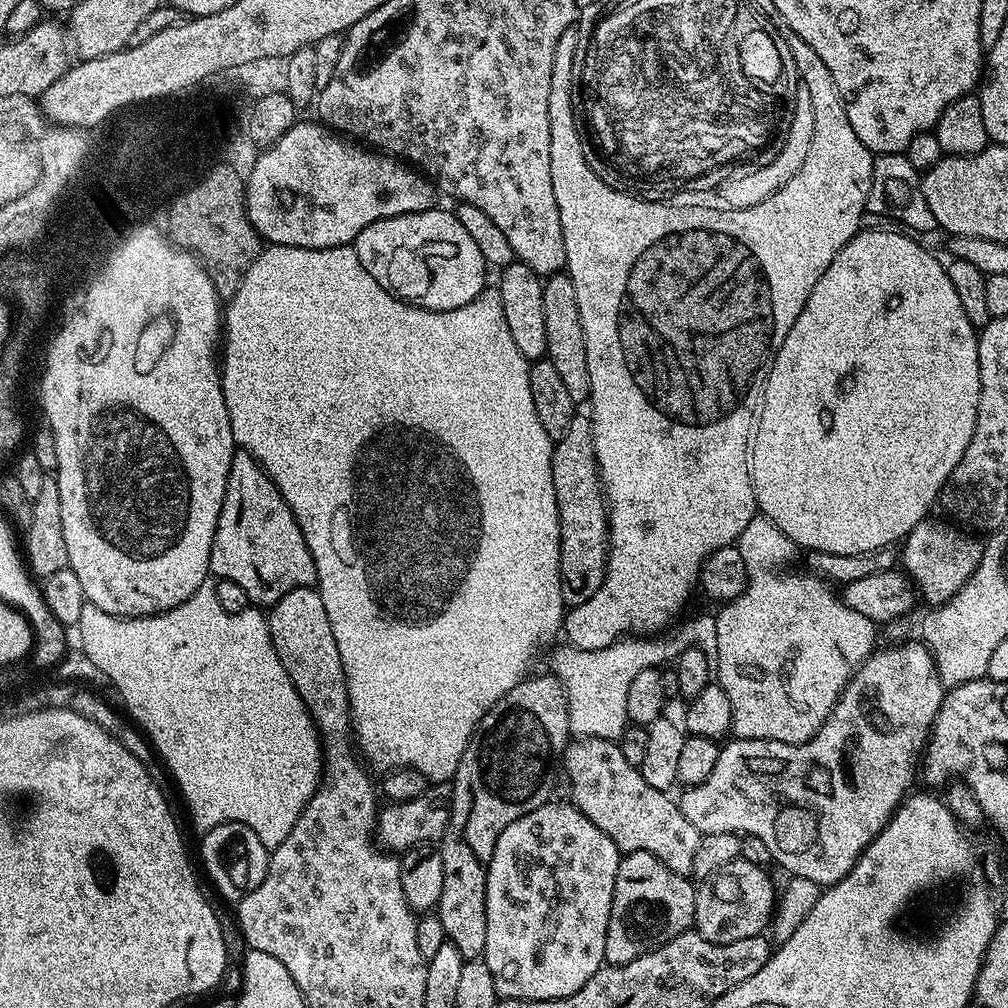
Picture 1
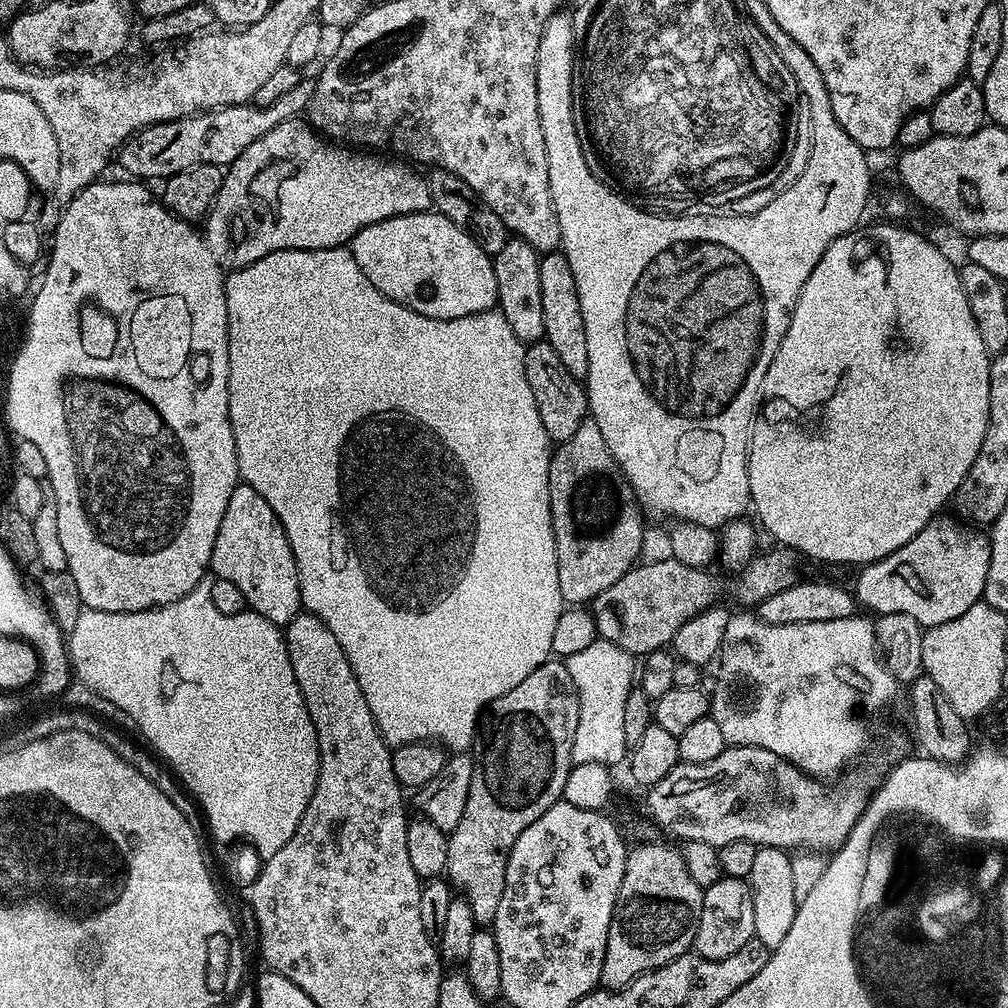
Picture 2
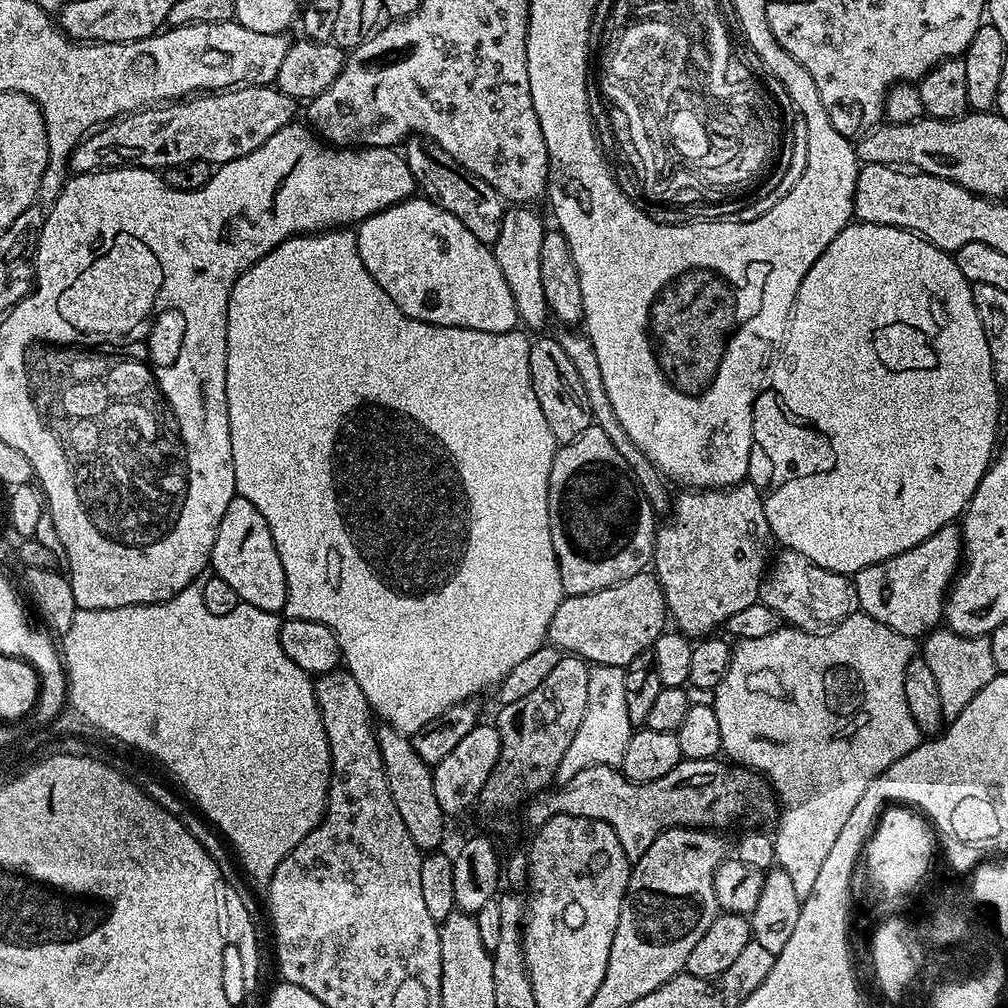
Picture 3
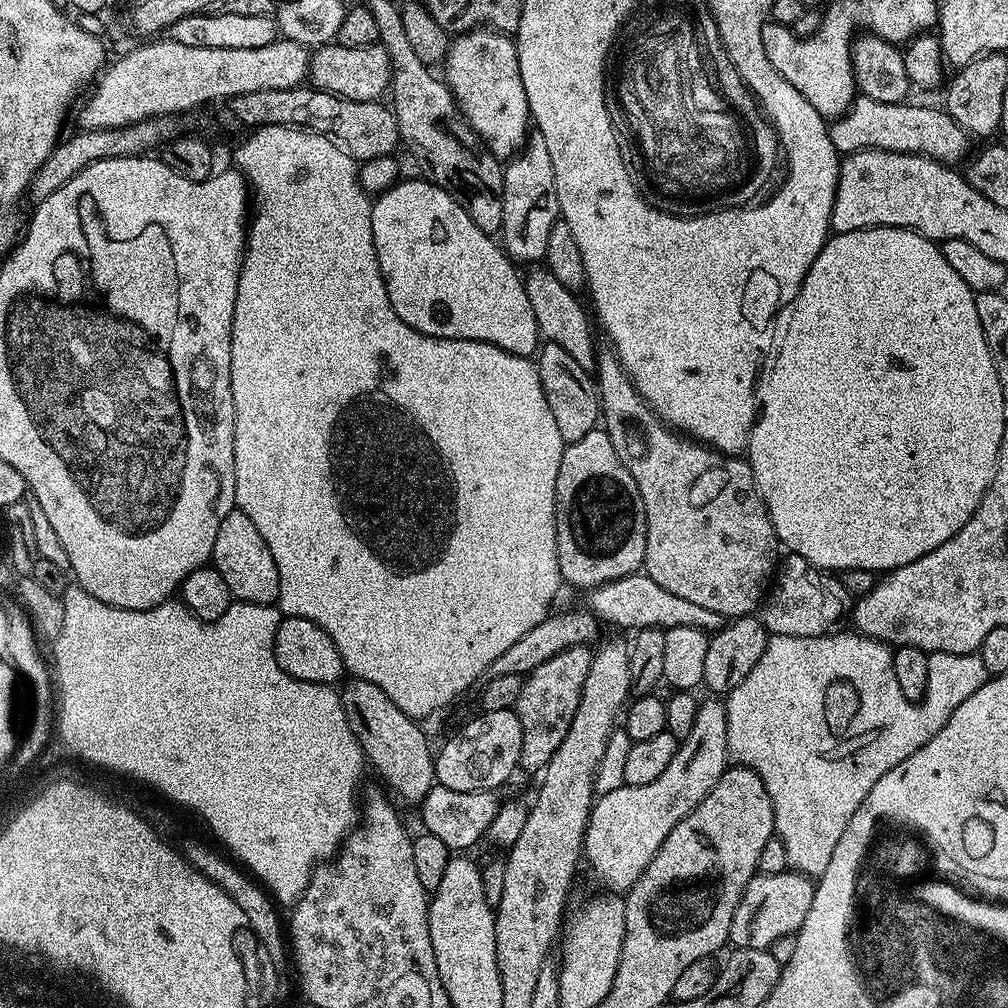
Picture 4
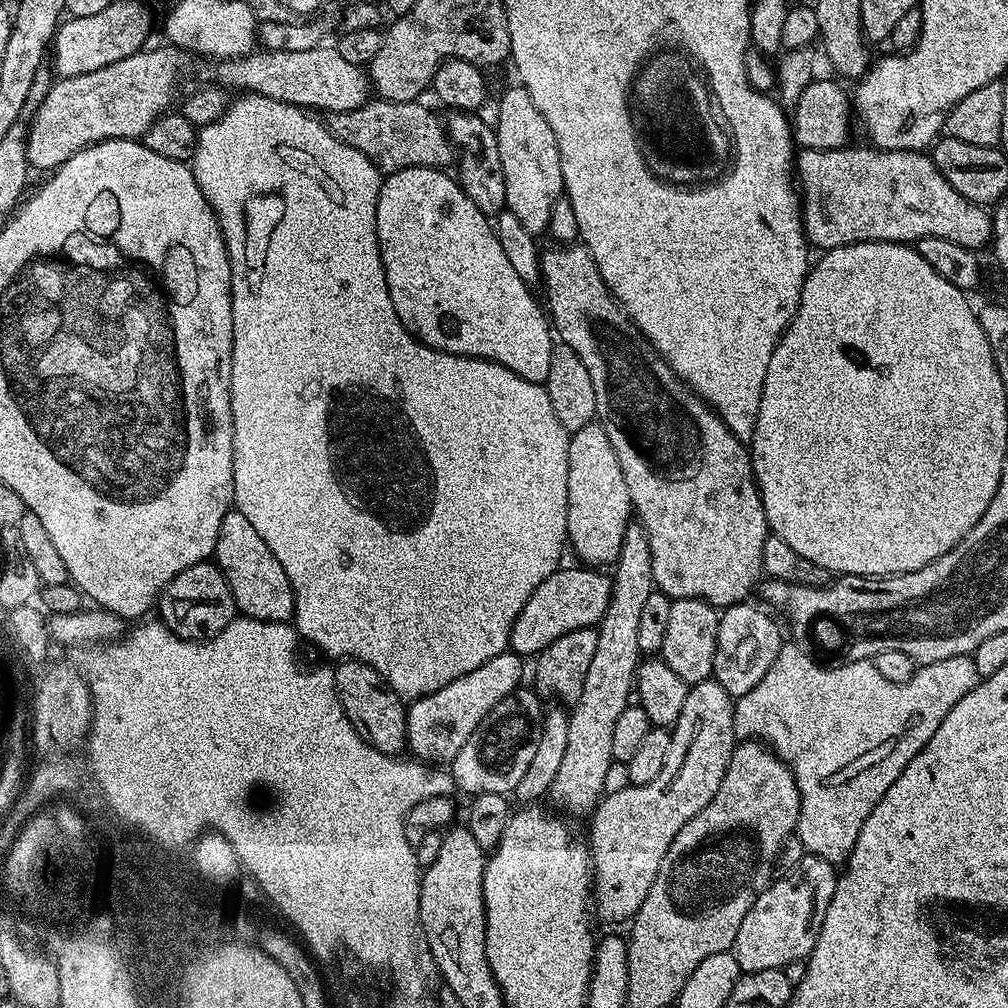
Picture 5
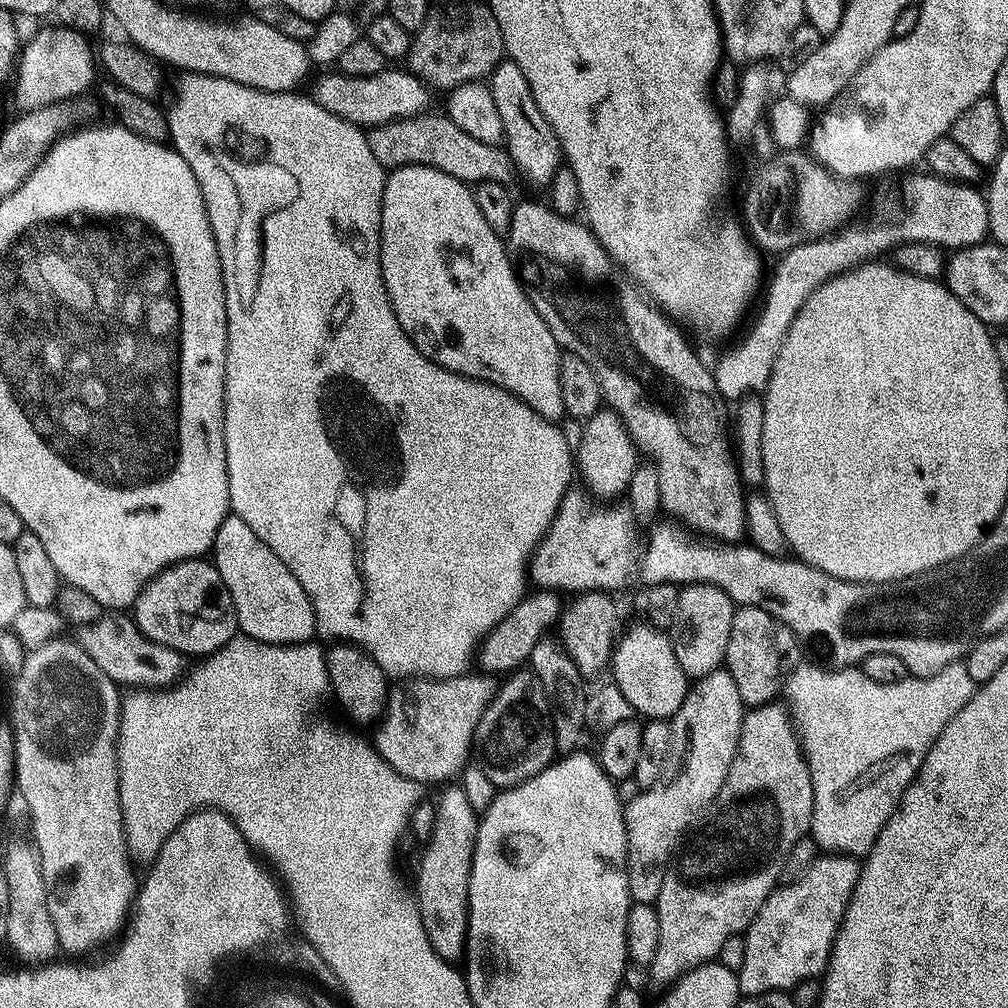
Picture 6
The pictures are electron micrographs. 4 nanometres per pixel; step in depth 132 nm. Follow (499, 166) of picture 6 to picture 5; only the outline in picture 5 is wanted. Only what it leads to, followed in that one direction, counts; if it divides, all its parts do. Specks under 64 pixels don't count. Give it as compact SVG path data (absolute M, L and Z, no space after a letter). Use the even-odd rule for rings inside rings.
M379 98L369 99L358 110L329 112L326 116L329 130L346 146L366 154L381 173L397 172L407 168L447 169L454 160L454 145L448 137L443 119L440 120L424 102L394 102Z

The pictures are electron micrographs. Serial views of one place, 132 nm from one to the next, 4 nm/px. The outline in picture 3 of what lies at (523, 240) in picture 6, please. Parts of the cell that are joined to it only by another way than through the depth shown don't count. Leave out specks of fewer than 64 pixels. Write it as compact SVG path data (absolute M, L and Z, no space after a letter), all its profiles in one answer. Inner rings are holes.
M741 482L739 484L732 485L731 488L701 488L699 490L684 490L681 491L681 496L671 501L670 504L670 513L672 512L672 517L669 518L668 524L661 523L659 527L656 529L656 550L654 553L654 575L657 580L659 580L661 587L664 592L664 600L667 604L667 615L671 617L674 621L676 619L675 627L679 629L679 631L683 632L685 636L689 638L704 638L709 634L715 633L717 631L716 627L727 625L728 619L730 618L730 614L738 614L738 610L742 610L745 606L750 606L751 604L757 603L759 601L759 586L761 581L764 579L766 573L766 565L769 563L770 557L768 558L768 540L770 544L770 533L768 530L768 523L766 522L766 510L764 509L764 498L760 491L760 489L756 488L750 482Z

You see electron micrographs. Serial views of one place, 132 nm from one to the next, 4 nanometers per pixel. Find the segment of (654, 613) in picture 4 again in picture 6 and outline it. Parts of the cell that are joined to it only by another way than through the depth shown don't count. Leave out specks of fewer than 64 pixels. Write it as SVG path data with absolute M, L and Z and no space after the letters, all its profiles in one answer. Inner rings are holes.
M532 590L525 595L514 606L514 610L510 610L510 614L506 614L506 618L502 618L502 622L498 622L484 637L484 641L478 649L478 664L480 664L485 673L497 674L496 672L511 673L513 670L519 669L521 666L528 664L530 654L534 650L534 646L538 641L545 639L548 627L555 625L560 619L562 611L561 597L557 593L547 590Z

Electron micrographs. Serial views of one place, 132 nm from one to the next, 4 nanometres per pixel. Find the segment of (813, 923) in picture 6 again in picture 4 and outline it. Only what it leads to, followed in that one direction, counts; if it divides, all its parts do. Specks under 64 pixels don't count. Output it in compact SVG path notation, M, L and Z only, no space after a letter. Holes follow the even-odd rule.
M791 870L783 874L760 872L752 876L742 894L740 903L744 906L753 904L756 909L741 907L734 910L734 922L730 922L730 934L728 935L731 947L769 949L779 939L799 932L802 922L806 922L806 914L810 914L810 902L814 902L815 889L813 877ZM763 904L768 907L765 912L760 909Z

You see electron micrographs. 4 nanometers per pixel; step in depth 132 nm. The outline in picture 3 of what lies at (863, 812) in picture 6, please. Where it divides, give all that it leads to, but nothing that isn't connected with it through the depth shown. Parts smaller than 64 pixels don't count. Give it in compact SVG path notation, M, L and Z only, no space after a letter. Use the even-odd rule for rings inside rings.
M861 611L846 617L835 626L829 627L826 634L828 636L820 636L824 634L817 634L815 631L801 631L791 626L781 626L775 632L771 632L769 636L736 640L732 649L730 666L710 700L712 708L718 714L718 731L722 733L723 755L739 767L751 768L753 772L763 774L768 783L772 785L773 793L780 807L773 842L776 851L775 863L786 870L790 883L794 885L794 891L798 893L798 898L802 902L810 894L810 890L814 890L814 882L822 871L822 862L826 862L834 842L838 842L838 834L842 834L842 830L851 825L860 808L862 794L866 794L866 786L870 786L870 782L874 782L874 778L881 776L894 761L917 748L922 742L921 730L914 722L914 718L910 714L910 706L906 702L906 690L902 690L902 682L906 678L906 666L918 652L917 641L913 637L903 636L890 630L890 626L882 626L882 622L864 615ZM933 630L923 637L924 649L922 655L930 670L934 670L934 679L938 681L938 690L942 698L942 710L945 717L951 718L962 714L962 710L997 676L994 666L994 654L990 654L990 639L988 636L960 636L951 630Z

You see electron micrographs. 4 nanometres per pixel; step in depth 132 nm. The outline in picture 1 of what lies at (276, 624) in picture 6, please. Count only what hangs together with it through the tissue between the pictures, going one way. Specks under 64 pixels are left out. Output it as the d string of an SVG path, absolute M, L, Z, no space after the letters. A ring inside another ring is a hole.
M237 451L232 458L208 567L213 577L238 582L238 586L246 590L249 601L256 606L271 606L290 594L290 590L310 588L317 583L316 563L286 498L282 498L276 483L264 473L263 466L248 452Z

